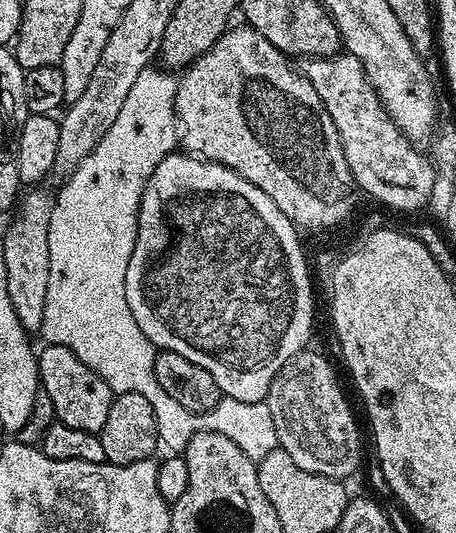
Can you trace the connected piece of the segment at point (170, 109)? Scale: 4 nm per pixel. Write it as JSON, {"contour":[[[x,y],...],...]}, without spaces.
{"contour":[[[151,65],[144,69],[144,73],[140,73],[140,77],[136,77],[136,85],[132,85],[132,89],[129,91],[124,105],[120,108],[120,114],[116,117],[116,121],[112,121],[108,133],[104,133],[104,137],[100,137],[96,149],[92,153],[88,153],[88,157],[84,157],[84,161],[82,161],[78,168],[63,182],[66,184],[64,184],[59,191],[56,191],[54,208],[52,209],[52,221],[48,229],[48,257],[50,258],[48,297],[44,301],[44,321],[42,322],[40,335],[41,338],[46,338],[45,342],[47,344],[55,343],[61,347],[72,349],[72,353],[76,353],[76,357],[80,357],[80,361],[84,361],[84,365],[88,365],[88,369],[92,369],[92,373],[104,377],[104,381],[110,386],[110,390],[113,391],[115,395],[140,393],[144,396],[144,398],[148,400],[148,405],[152,405],[152,413],[156,413],[158,437],[161,446],[163,448],[167,447],[165,449],[167,452],[185,452],[188,441],[192,441],[192,437],[196,432],[215,431],[234,441],[240,449],[244,449],[244,453],[248,453],[250,459],[257,461],[263,459],[268,453],[272,453],[272,449],[278,446],[276,425],[272,425],[272,409],[268,409],[268,405],[265,401],[261,403],[249,403],[248,401],[236,401],[235,399],[223,397],[211,411],[195,413],[184,409],[184,405],[178,404],[173,397],[168,397],[168,393],[164,393],[164,389],[160,389],[160,381],[156,381],[156,369],[154,368],[156,349],[152,345],[152,341],[148,341],[148,337],[144,337],[144,329],[140,329],[140,325],[136,325],[136,317],[132,317],[132,309],[128,309],[128,297],[124,293],[124,273],[128,273],[128,257],[132,257],[132,249],[136,245],[138,210],[142,204],[142,194],[148,185],[148,177],[152,177],[156,165],[160,165],[160,161],[164,161],[164,157],[171,154],[180,143],[178,114],[174,112],[174,98],[178,92],[178,79],[170,75],[173,74],[171,74],[169,70],[159,69],[157,66]]]}

